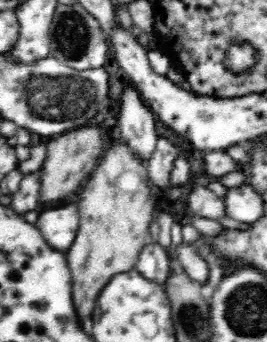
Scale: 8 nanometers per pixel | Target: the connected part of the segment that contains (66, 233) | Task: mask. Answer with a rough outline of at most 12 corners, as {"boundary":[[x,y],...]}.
{"boundary":[[76,205],[45,209],[35,226],[64,253],[78,231]]}

